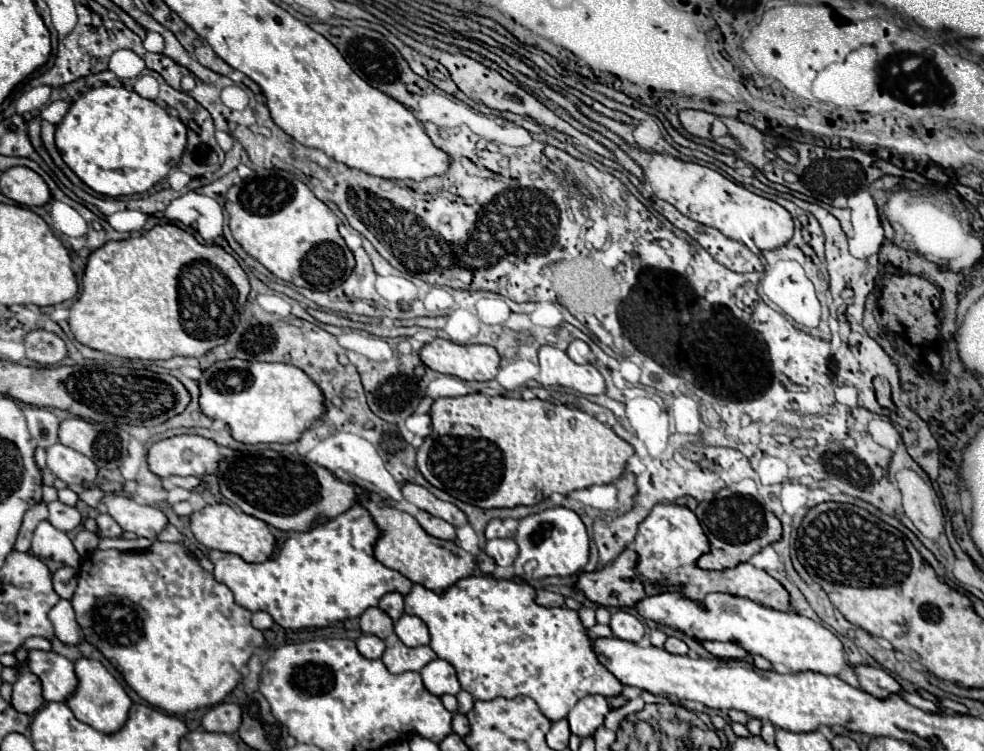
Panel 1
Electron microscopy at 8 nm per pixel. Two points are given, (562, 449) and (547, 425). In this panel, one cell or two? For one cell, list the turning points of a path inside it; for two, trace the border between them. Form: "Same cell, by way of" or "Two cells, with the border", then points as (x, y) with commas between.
Same cell, by way of (564, 446)

